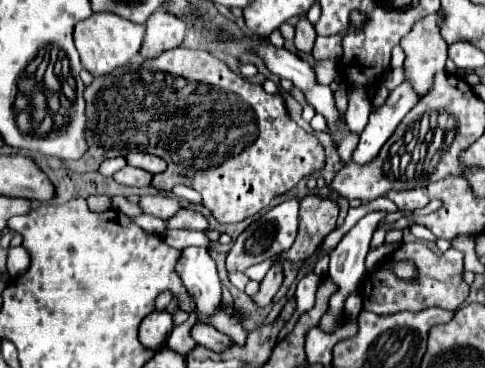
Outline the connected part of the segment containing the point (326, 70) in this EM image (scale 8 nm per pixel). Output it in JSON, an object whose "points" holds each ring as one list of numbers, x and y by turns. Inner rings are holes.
{"points":[[317,62,315,74,321,84,331,84,333,78,337,76,337,64,335,62]]}

